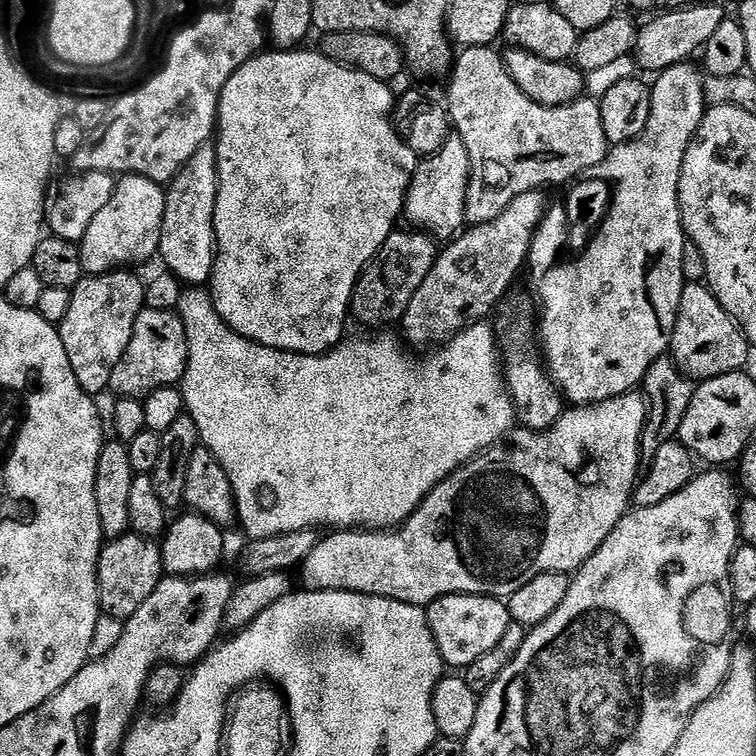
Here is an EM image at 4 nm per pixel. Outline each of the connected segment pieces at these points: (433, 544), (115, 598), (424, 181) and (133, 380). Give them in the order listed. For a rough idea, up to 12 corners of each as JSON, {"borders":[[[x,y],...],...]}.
{"borders":[[[644,393],[513,427],[309,592],[427,606],[575,573],[632,504]],[[125,534],[100,549],[100,611],[126,621],[165,575],[160,544]],[[449,134],[417,163],[403,215],[433,237],[465,227],[470,154]],[[146,306],[108,386],[143,401],[179,385],[186,330],[175,311]]]}

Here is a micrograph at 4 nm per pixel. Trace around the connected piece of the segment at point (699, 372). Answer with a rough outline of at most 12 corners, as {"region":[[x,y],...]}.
{"region":[[685,283],[670,345],[696,382],[739,372],[750,345],[707,283]]}

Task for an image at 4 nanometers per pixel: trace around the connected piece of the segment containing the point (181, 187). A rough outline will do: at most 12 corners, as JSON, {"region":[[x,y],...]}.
{"region":[[216,150],[167,185],[158,256],[181,285],[216,261]]}

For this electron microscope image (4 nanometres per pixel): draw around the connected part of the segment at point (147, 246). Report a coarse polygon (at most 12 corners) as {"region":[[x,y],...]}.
{"region":[[121,175],[79,241],[87,275],[154,256],[154,220]]}

